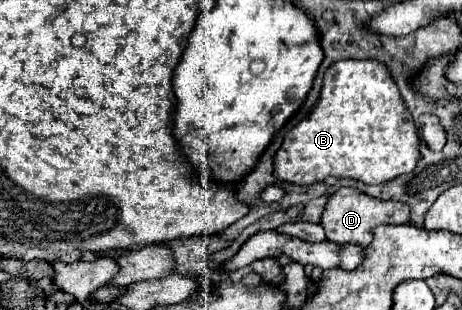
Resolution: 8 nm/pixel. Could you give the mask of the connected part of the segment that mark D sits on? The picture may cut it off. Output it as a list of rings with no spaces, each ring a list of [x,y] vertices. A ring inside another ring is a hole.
[[[338,188],[322,214],[320,224],[326,230],[326,238],[336,244],[360,244],[368,246],[374,238],[372,230],[378,224],[408,224],[410,222],[410,208],[408,204],[396,202],[396,200],[374,200],[374,196],[366,196],[364,192],[358,192],[356,188]]]

